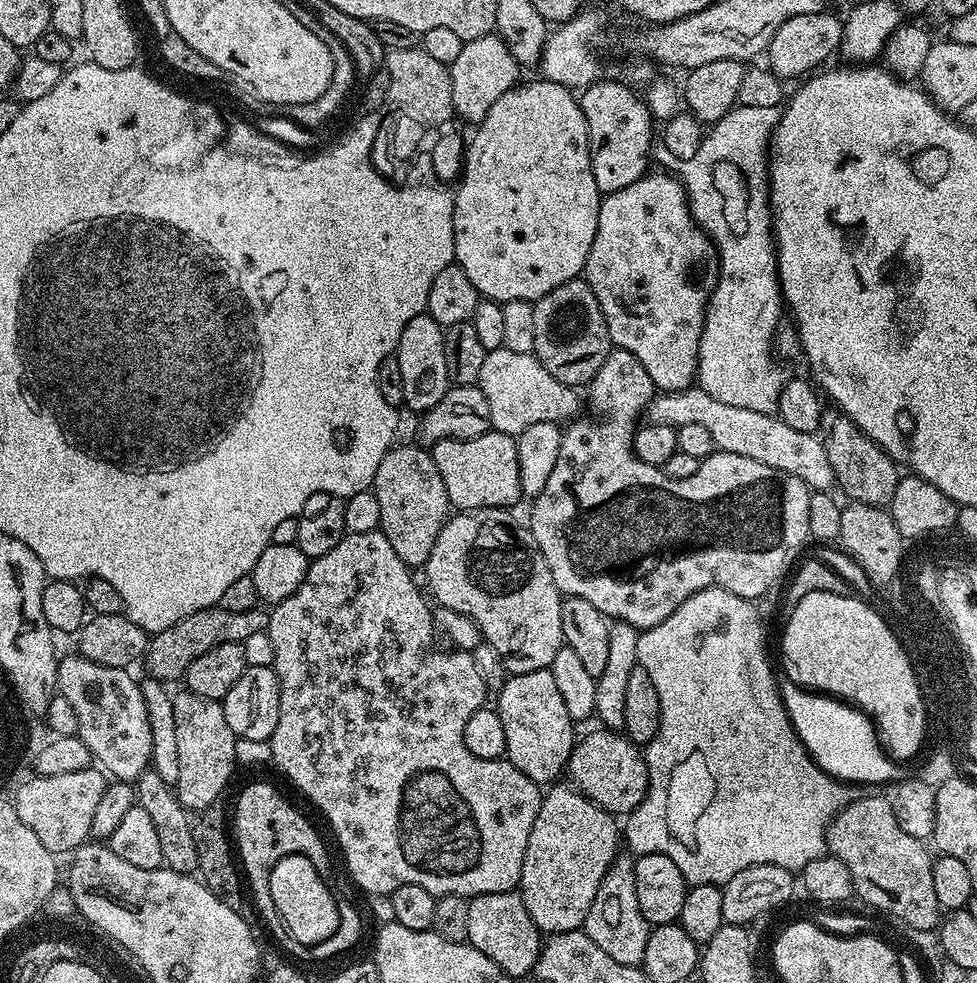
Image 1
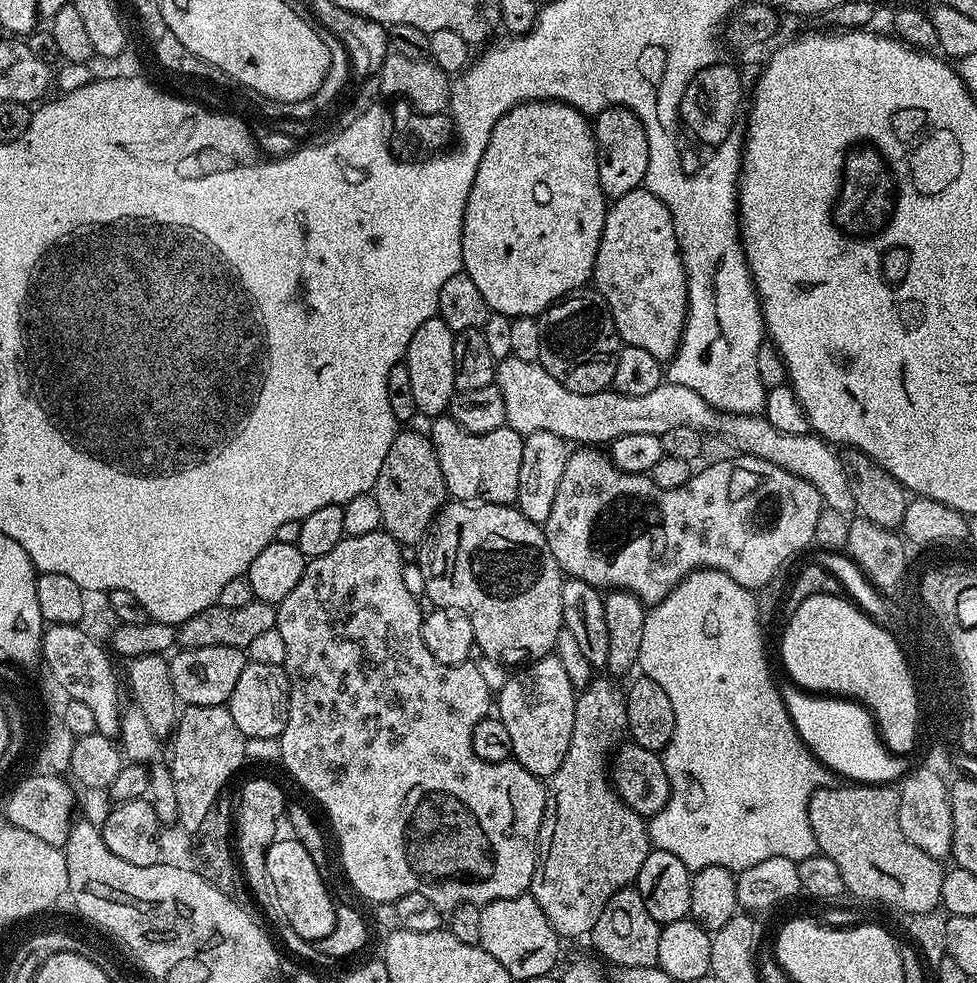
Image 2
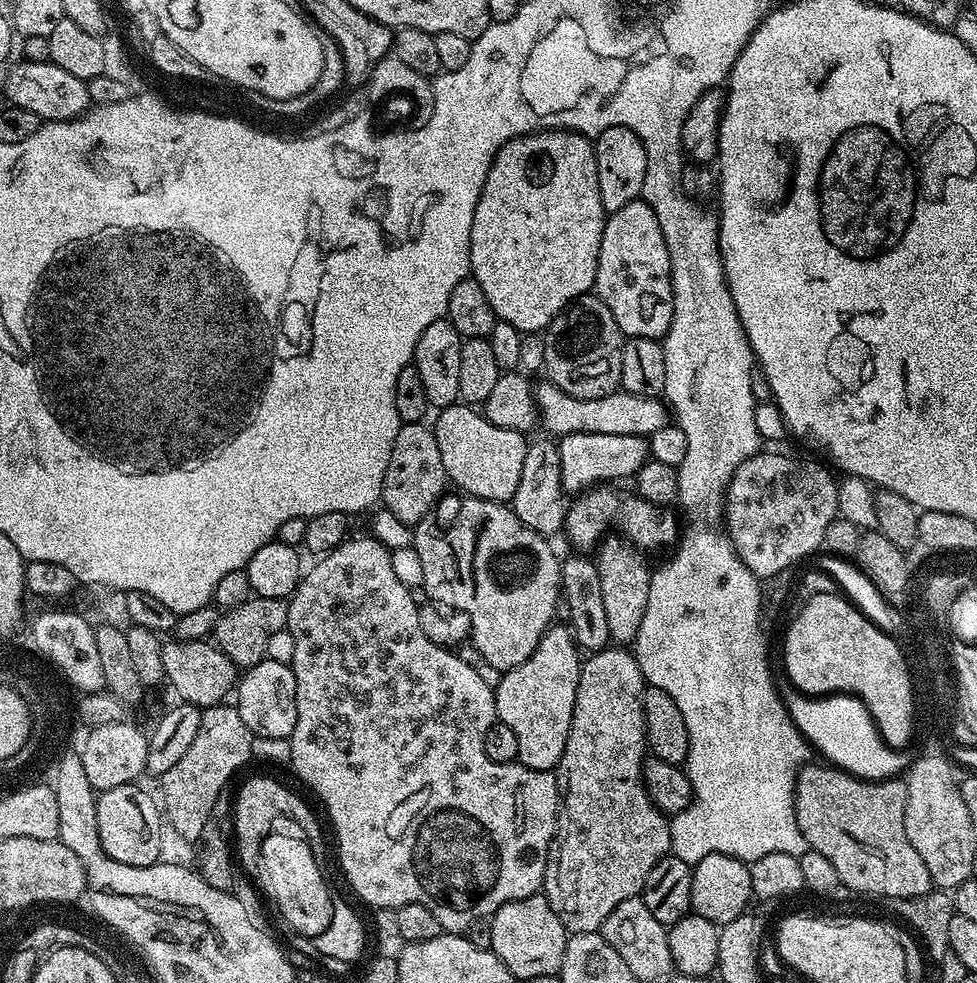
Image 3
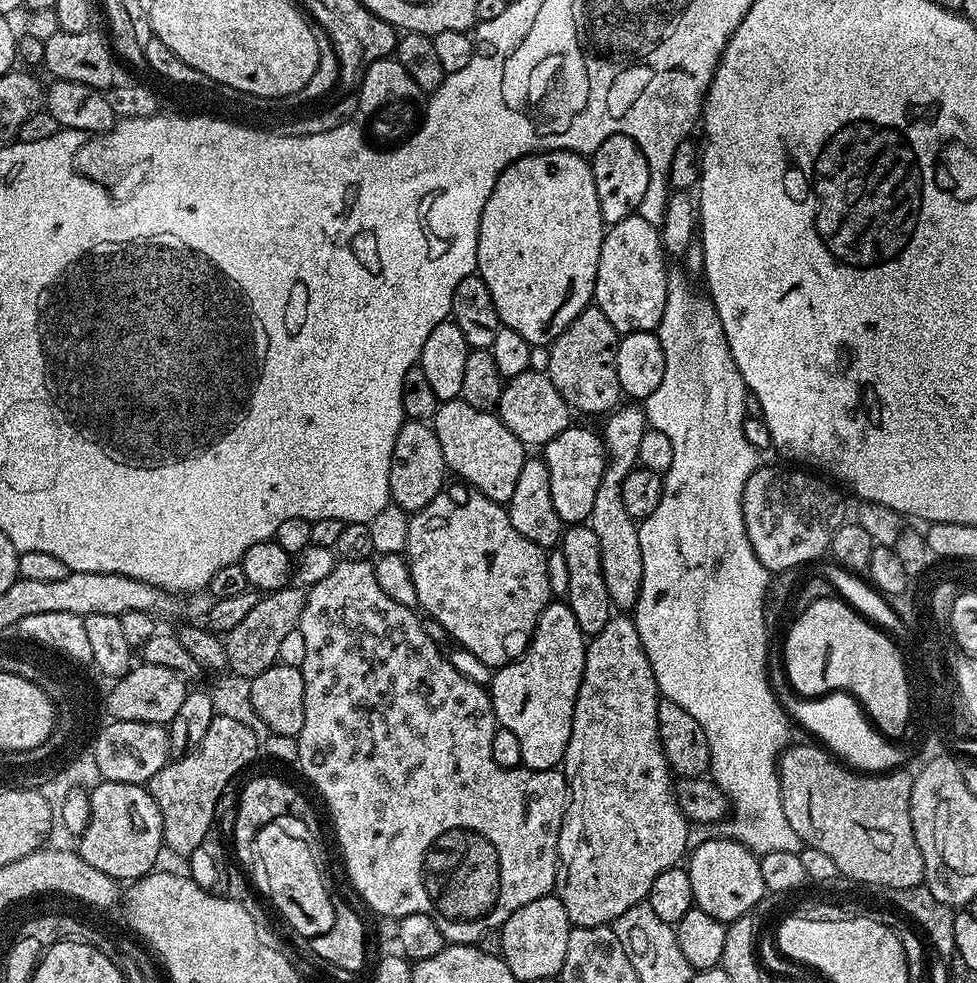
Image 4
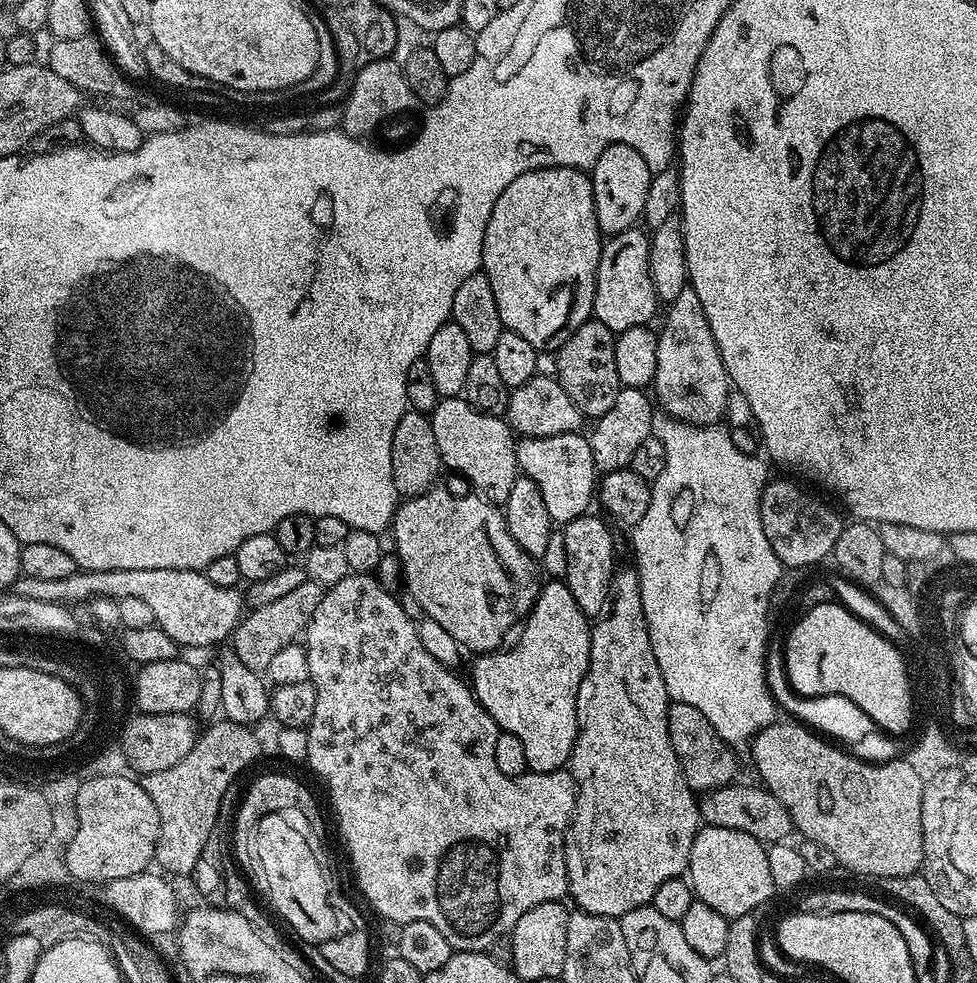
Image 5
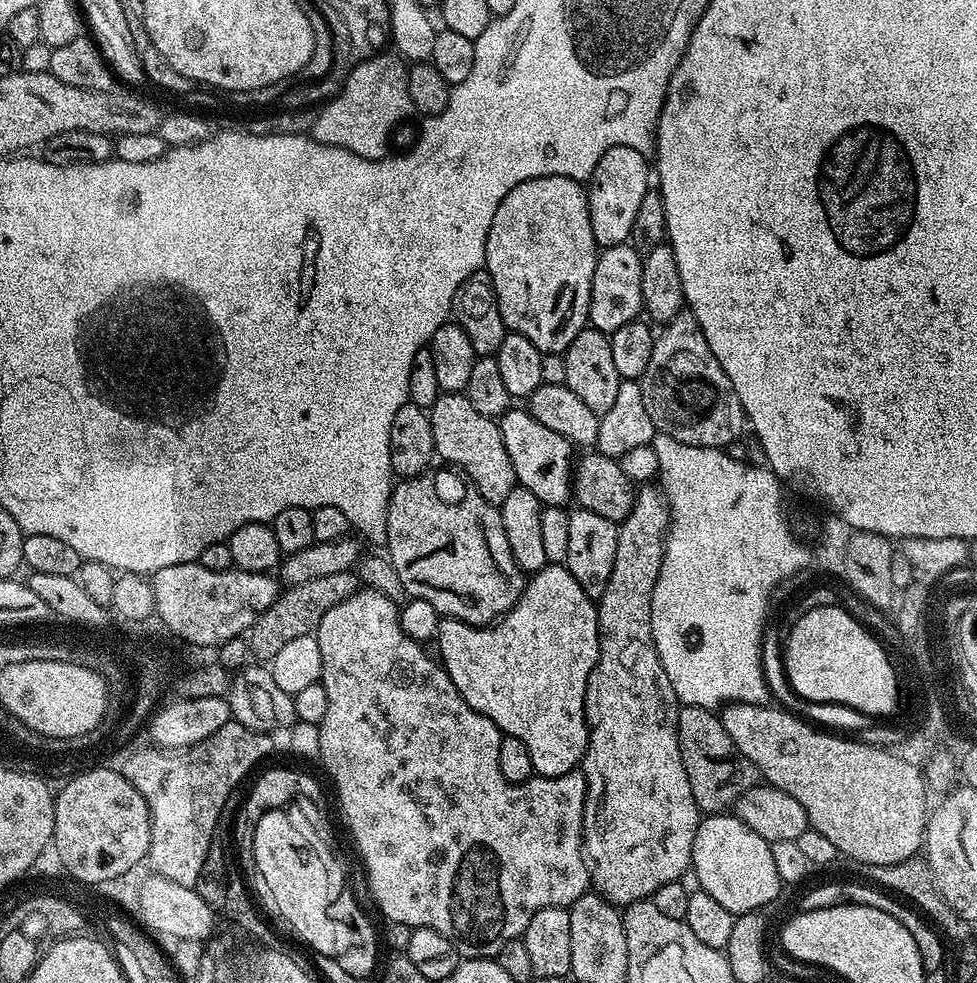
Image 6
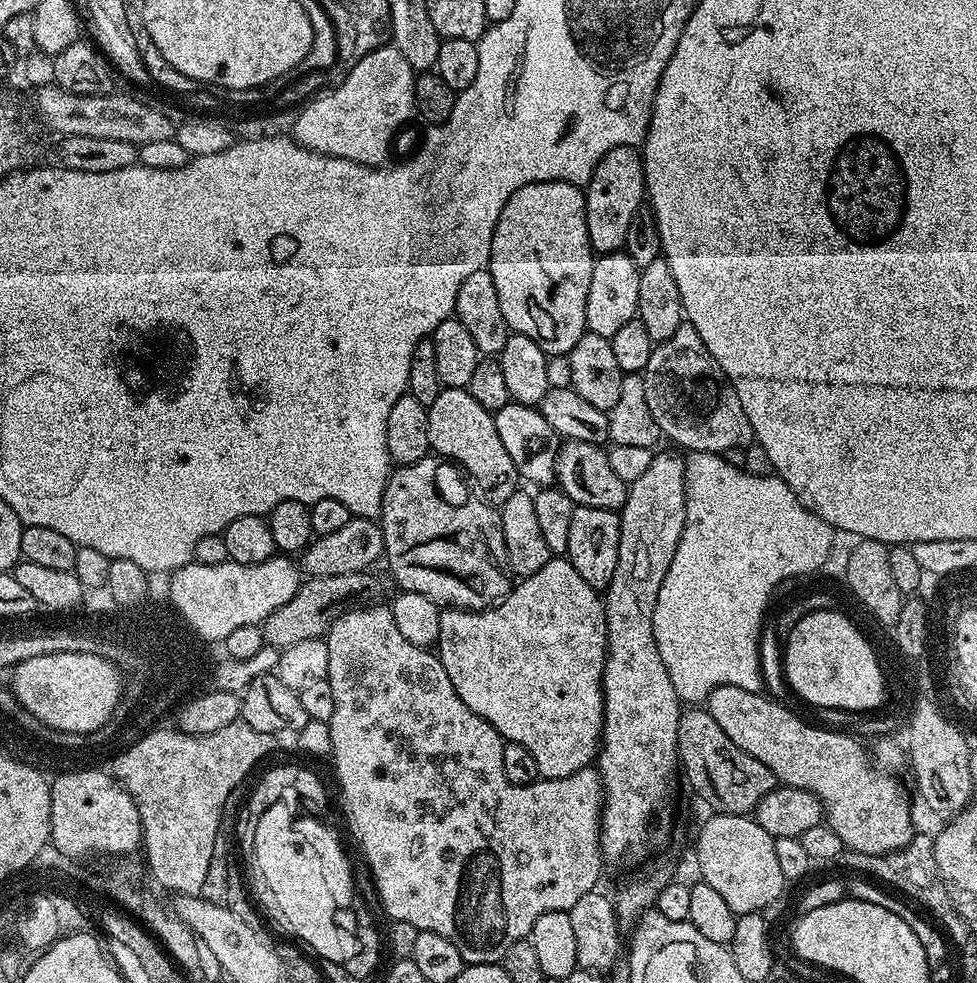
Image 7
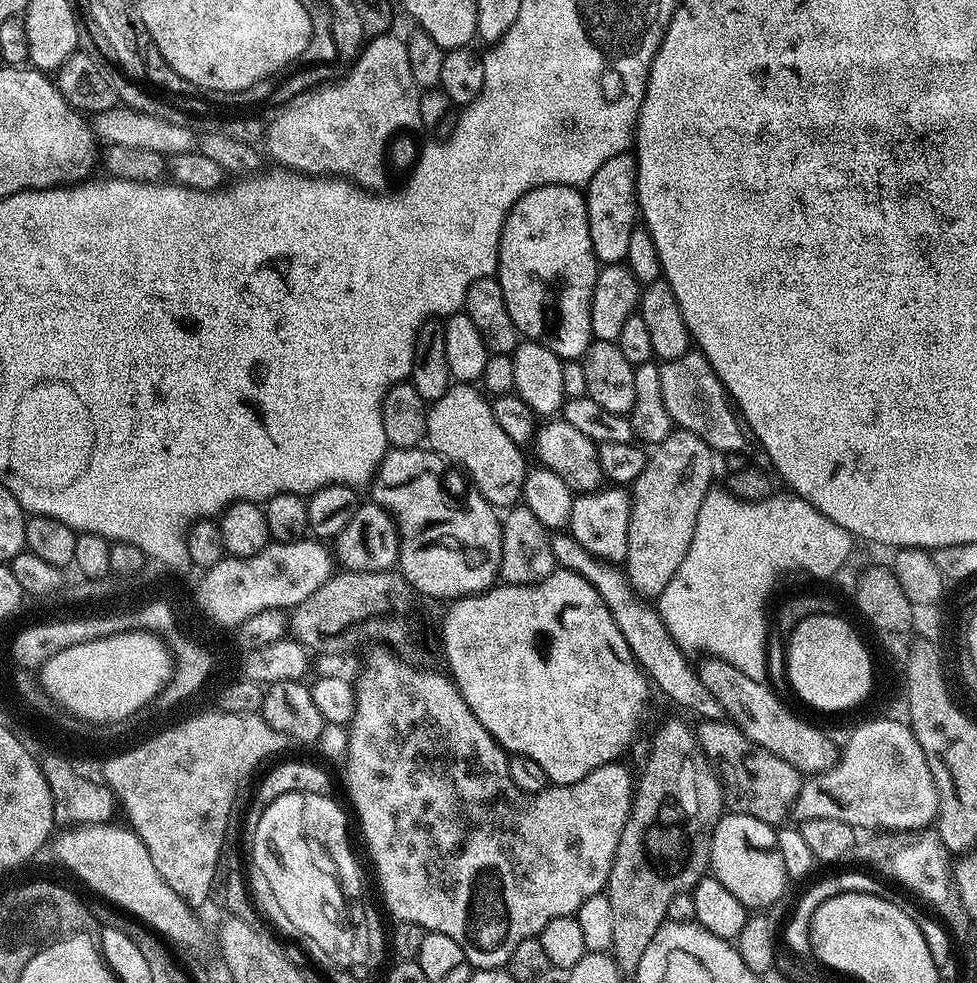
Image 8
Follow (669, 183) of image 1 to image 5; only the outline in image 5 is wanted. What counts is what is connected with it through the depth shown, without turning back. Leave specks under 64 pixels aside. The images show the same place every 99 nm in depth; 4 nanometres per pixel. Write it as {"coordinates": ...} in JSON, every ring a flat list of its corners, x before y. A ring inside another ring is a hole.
{"coordinates":[[633,226,616,236,607,237,600,250,592,316,617,334,634,326,651,325,652,315,658,307,654,282,650,282,650,236,647,231,639,232,638,229]]}

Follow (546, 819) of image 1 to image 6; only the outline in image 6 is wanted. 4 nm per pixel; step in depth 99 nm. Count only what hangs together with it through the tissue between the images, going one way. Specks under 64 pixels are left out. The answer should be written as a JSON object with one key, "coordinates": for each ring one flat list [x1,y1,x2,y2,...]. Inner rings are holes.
{"coordinates":[[644,486,637,491,636,501,630,510,630,514,624,520,619,521,618,527,618,554,614,558,614,570,610,570,610,582,598,601,596,617,600,619,600,653,598,662,592,673,588,675,588,685,584,695,584,718,588,721,590,729,588,734,588,748,584,751,582,771,586,782,586,798,584,799,584,859,590,865,590,880,595,891,605,900,617,906,627,906,647,900,654,895,659,888,670,882,680,880,683,872,689,871,692,862,692,847,694,846,694,834,698,830,702,819,700,808,694,802,694,794,690,790,690,778,686,778,686,766,682,766,682,754,678,746,678,714,681,703,674,694,674,686,670,678,666,678,666,670,662,670,662,662,658,658,656,643,652,637,652,591,654,582,658,580,662,558,664,557,664,538,668,527,668,504,664,499,663,491,656,486]]}

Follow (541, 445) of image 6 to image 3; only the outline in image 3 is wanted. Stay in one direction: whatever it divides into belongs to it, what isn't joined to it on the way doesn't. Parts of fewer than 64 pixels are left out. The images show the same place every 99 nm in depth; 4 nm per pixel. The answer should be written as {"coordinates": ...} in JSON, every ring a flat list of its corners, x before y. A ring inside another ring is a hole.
{"coordinates":[[570,434,561,436,558,440,560,449,560,469,562,470,562,486,565,493,579,494,593,486,603,485,605,482,616,482,612,480,624,480,635,477,636,471,650,459,648,441,645,437,634,434]]}

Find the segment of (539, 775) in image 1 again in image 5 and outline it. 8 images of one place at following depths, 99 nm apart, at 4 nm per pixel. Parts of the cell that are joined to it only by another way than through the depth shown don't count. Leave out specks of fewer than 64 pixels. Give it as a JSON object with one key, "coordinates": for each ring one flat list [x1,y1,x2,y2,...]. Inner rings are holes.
{"coordinates":[[549,579,519,632,513,648,485,652,473,659,470,687,497,728,520,739,531,771,559,772,571,761,576,745,576,699,590,658,590,620,578,610,563,579]]}

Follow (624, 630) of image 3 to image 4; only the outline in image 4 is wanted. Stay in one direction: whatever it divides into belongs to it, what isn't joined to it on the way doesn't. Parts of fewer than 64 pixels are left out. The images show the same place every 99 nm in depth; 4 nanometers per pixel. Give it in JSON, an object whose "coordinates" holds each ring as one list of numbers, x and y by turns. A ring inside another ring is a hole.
{"coordinates":[[636,402,626,404,607,413,605,420,608,421,602,427,604,449,608,451,608,465,602,474,602,482,598,482,598,494,594,494,594,510,590,510,587,519,594,534,598,534,598,546,602,546,602,578,606,578,606,590,613,605,620,610,635,609,642,590,642,546,638,546,638,524,630,514,626,514,626,506,622,506,622,482,626,482,626,474,638,467,638,446,642,442,644,429,649,427,643,407]]}

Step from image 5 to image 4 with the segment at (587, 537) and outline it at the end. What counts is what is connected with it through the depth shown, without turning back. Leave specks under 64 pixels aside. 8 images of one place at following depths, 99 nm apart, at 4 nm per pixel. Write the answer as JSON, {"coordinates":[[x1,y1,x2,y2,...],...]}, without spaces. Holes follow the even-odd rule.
{"coordinates":[[587,523,583,524,574,524,563,529,560,543,558,545,558,549,562,554,565,555,566,565,567,565,567,589,568,595,566,597,566,602,570,606,570,610,574,610,574,618,578,618,578,626,582,631,584,631,585,637,591,638,596,636,599,632,606,627,606,622,609,618,614,614,614,605,612,599,610,598,610,594,606,590,606,578,602,578,602,546,598,546,598,534,594,534,594,530]]}

